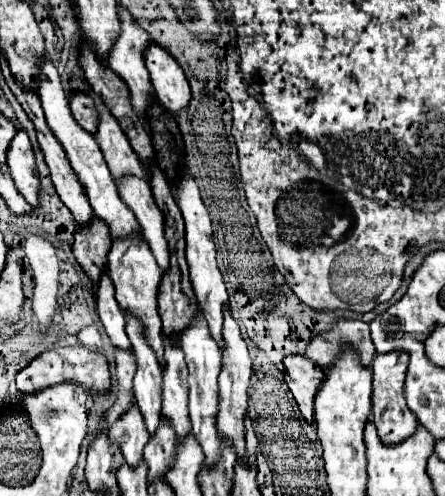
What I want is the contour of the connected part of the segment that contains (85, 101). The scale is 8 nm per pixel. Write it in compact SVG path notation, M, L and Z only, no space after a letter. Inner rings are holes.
M82 90L70 92L70 110L72 110L72 116L76 118L76 122L94 134L98 114L94 114L94 100L90 96L86 96L86 92L82 92Z

